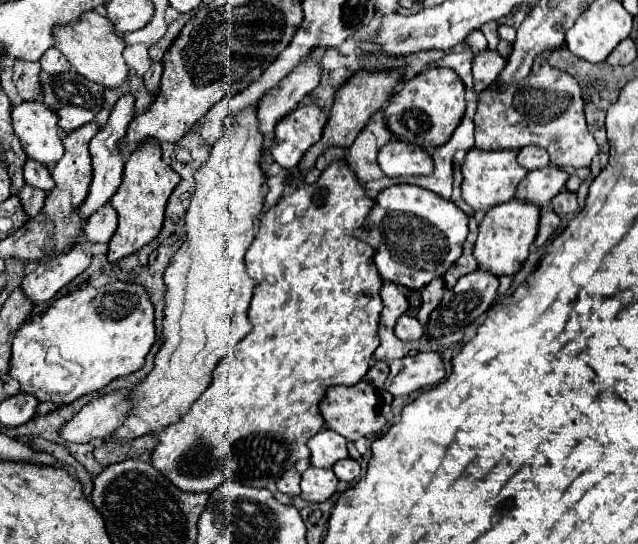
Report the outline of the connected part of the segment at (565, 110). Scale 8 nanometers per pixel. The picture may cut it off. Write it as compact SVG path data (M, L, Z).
M545 51L535 59L531 75L525 81L509 85L501 93L495 93L495 85L491 85L479 95L475 147L481 151L501 151L535 145L547 149L551 163L557 167L589 167L591 159L597 155L597 141L585 123L581 87L569 73L547 63L549 53L551 51Z

